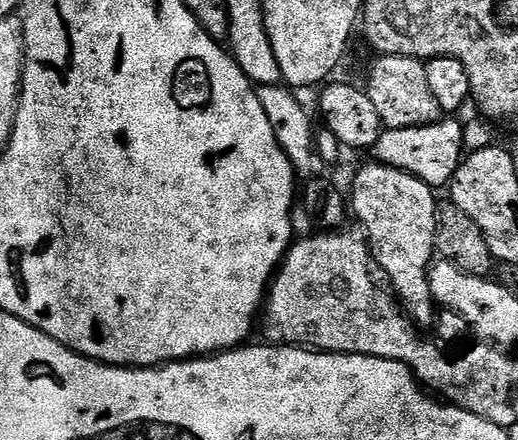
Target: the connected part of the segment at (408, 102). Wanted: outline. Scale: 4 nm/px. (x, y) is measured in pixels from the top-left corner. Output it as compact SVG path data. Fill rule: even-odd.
M379 55L370 68L370 81L364 84L364 91L372 98L376 112L380 114L386 128L411 128L420 124L434 124L443 119L444 113L436 94L428 86L428 74L423 61L414 56Z

